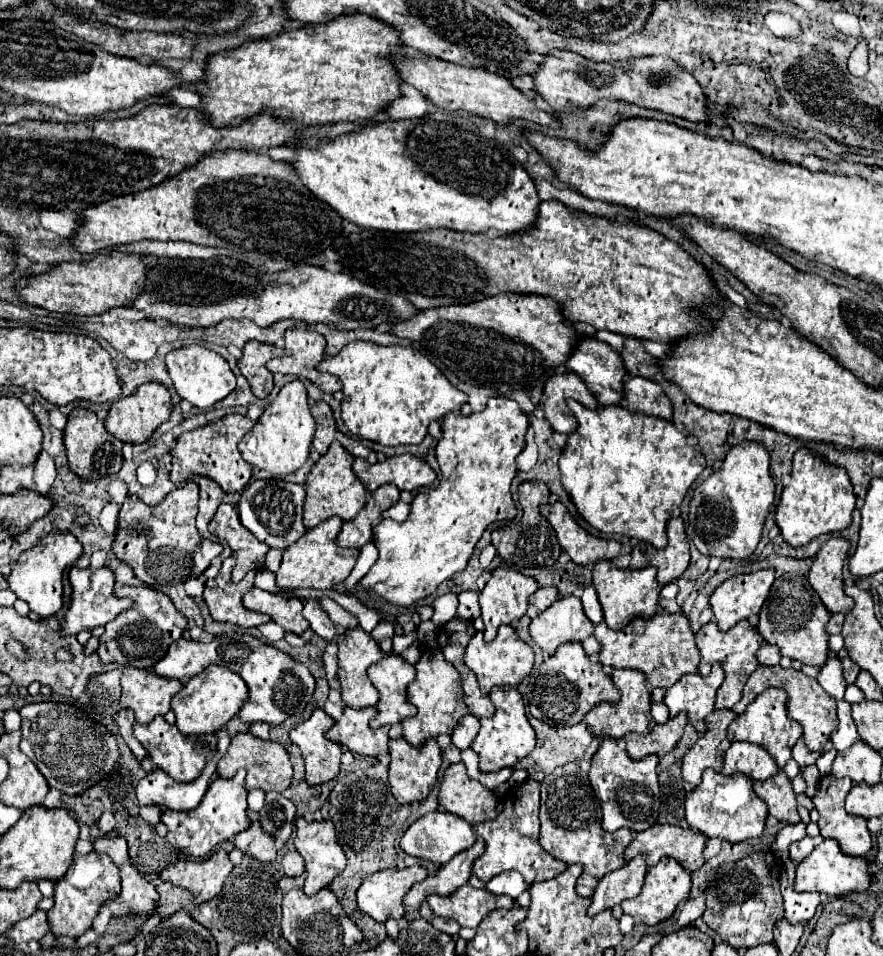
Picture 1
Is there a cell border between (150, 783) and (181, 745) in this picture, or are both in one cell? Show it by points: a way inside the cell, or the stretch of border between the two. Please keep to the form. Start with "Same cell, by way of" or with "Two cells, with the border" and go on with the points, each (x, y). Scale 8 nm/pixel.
Two cells, with the border (156, 767), (166, 772), (175, 782), (187, 783), (198, 778), (207, 762), (215, 759)

